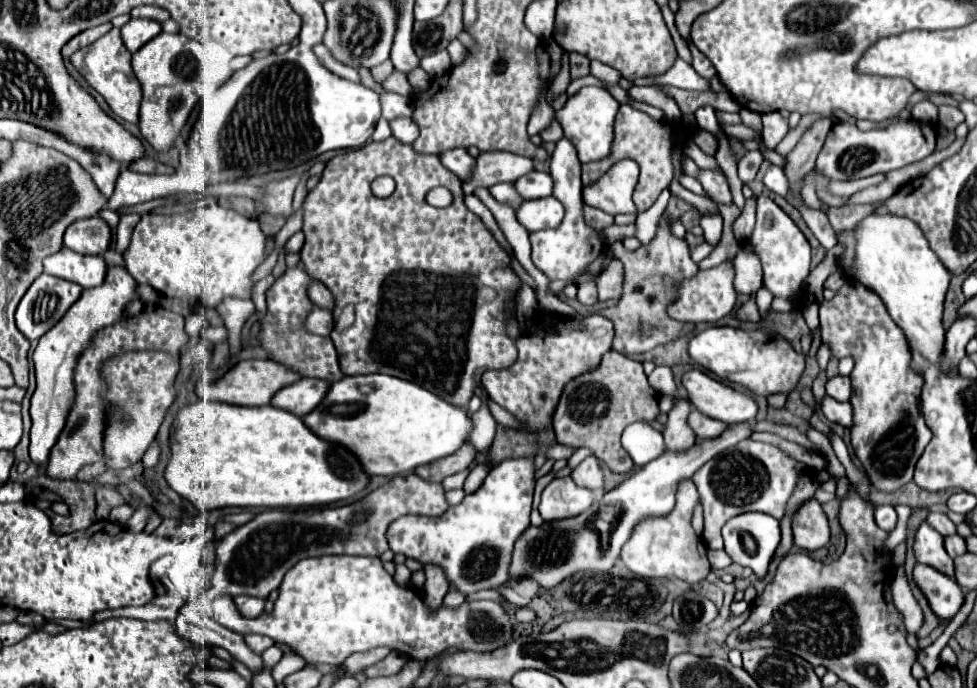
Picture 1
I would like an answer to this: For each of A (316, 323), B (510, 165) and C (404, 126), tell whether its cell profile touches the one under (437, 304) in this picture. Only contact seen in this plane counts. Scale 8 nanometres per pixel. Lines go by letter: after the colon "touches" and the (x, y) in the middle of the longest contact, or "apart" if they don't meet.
A: touches (314, 333)
B: touches (462, 188)
C: touches (401, 141)

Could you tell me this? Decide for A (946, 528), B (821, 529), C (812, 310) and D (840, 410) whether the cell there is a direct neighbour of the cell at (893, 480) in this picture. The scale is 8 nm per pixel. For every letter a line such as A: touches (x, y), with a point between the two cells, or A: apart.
A: apart
B: apart
C: touches (818, 315)
D: touches (852, 414)

